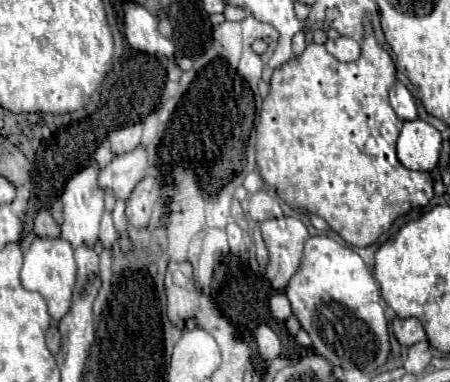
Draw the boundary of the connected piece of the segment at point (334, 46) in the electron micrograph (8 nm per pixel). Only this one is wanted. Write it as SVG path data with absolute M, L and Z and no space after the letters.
M339 37L335 41L327 41L325 47L339 61L355 61L361 53L361 45L351 37Z

